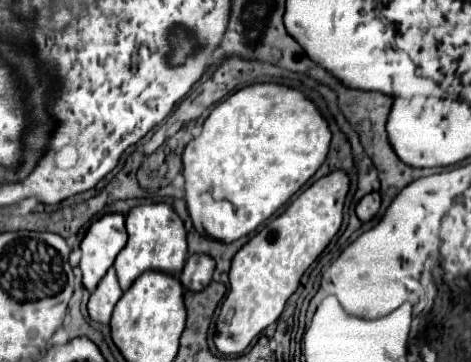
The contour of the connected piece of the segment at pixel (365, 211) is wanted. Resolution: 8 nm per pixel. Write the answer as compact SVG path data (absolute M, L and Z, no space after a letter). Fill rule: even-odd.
M371 192L367 196L363 196L355 208L355 214L361 222L367 222L371 220L377 212L379 212L379 206L381 206L381 196L379 192Z

